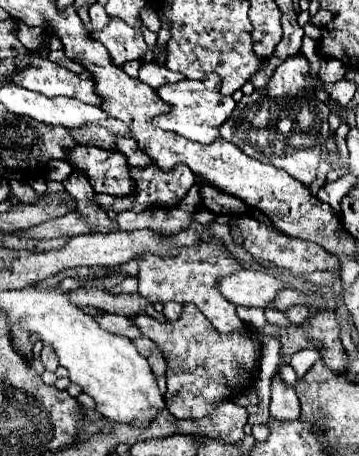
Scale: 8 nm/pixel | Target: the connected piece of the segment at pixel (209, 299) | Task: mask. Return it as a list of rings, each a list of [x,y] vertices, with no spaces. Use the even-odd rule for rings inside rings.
[[[199,242],[191,248],[179,248],[181,254],[175,256],[159,256],[159,254],[141,254],[137,258],[139,262],[139,294],[143,298],[149,298],[149,302],[191,302],[195,304],[205,318],[211,322],[216,330],[221,334],[229,334],[239,330],[243,322],[239,320],[235,312],[235,304],[229,302],[221,292],[219,292],[219,282],[233,272],[239,272],[243,266],[219,244],[207,244]]]

